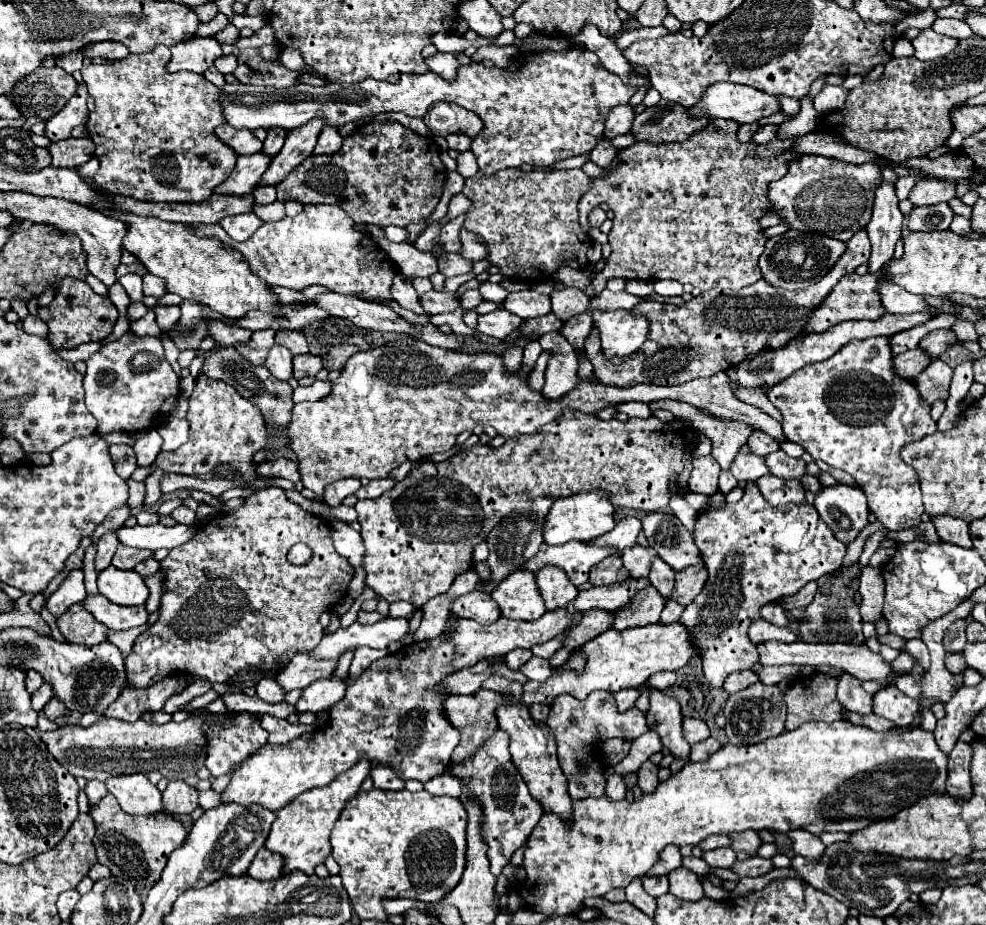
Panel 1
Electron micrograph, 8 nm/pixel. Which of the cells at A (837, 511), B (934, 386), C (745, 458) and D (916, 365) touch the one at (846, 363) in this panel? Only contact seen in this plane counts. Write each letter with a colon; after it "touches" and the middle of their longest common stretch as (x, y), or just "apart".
A: touches (866, 500)
B: touches (919, 393)
C: apart
D: touches (898, 373)

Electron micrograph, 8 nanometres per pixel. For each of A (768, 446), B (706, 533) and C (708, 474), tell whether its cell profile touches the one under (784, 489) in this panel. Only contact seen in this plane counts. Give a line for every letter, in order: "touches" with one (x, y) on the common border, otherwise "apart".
A: apart
B: touches (771, 504)
C: apart

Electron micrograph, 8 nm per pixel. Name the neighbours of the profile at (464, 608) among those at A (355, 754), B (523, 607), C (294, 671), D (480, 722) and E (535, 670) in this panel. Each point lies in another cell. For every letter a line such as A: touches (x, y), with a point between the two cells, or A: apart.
A: touches (477, 620)
B: touches (495, 603)
C: apart
D: apart
E: apart

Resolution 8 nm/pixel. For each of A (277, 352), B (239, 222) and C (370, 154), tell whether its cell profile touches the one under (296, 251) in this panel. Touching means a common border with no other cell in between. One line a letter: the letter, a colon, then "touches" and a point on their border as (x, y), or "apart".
A: apart
B: touches (237, 240)
C: touches (338, 206)

